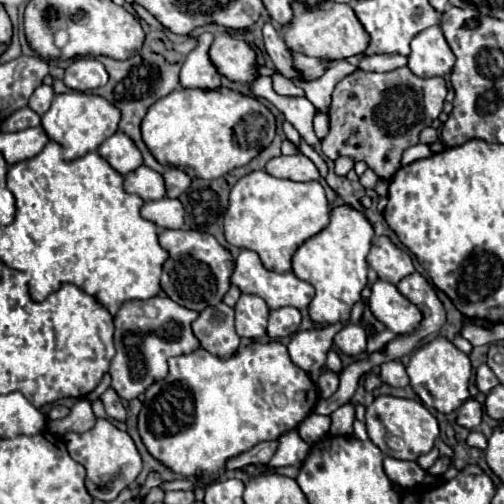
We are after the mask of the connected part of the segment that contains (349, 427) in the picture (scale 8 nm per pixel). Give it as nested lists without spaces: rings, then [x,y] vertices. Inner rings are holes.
[[[351,404],[339,406],[331,414],[331,434],[333,436],[351,436],[353,432],[353,418],[355,418],[355,408]]]

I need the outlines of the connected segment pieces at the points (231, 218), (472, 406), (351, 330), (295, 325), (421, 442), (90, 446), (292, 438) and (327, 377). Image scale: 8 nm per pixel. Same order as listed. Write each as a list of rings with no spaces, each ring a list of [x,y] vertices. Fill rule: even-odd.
[[[259,170],[243,176],[231,188],[225,214],[225,238],[233,246],[257,252],[267,270],[287,272],[291,270],[295,250],[305,240],[319,234],[329,224],[329,218],[331,208],[319,182],[291,182]]]
[[[467,400],[459,410],[457,410],[457,422],[465,428],[477,428],[483,416],[483,408],[477,400]]]
[[[347,324],[335,334],[333,346],[347,356],[359,356],[367,346],[367,332],[359,324]]]
[[[289,306],[277,308],[277,310],[271,310],[269,314],[267,334],[271,340],[287,338],[299,330],[299,324],[301,324],[301,314],[297,308],[289,308]]]
[[[377,396],[365,412],[365,426],[371,442],[387,456],[399,460],[415,460],[421,454],[427,454],[435,438],[439,436],[439,426],[435,416],[417,400],[405,400],[395,396]]]
[[[97,418],[95,426],[83,434],[69,432],[65,434],[67,450],[75,462],[79,462],[87,474],[85,474],[85,488],[87,492],[97,500],[113,500],[119,492],[123,492],[141,472],[141,456],[131,440],[131,436],[123,430],[119,430],[111,420]]]
[[[291,430],[279,440],[279,448],[269,460],[271,468],[281,468],[281,466],[301,466],[305,458],[309,456],[311,446],[305,444],[299,436],[299,432]]]
[[[323,370],[323,372],[321,372],[321,376],[319,376],[319,380],[317,380],[319,396],[321,396],[321,398],[329,398],[331,394],[335,394],[337,386],[339,386],[339,376]]]

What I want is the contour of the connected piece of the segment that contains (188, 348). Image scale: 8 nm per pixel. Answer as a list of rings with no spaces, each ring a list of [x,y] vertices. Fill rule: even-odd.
[[[153,296],[149,300],[127,302],[115,316],[115,356],[111,360],[111,386],[125,398],[137,398],[151,384],[167,376],[167,360],[171,356],[191,354],[199,348],[199,340],[191,330],[191,322],[199,312],[175,304],[169,296]]]

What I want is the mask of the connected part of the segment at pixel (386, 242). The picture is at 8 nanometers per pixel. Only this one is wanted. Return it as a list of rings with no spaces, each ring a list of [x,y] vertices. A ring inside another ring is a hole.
[[[387,236],[373,240],[371,252],[367,254],[367,264],[375,270],[377,278],[397,284],[401,278],[409,276],[415,268],[407,252],[397,248]]]

